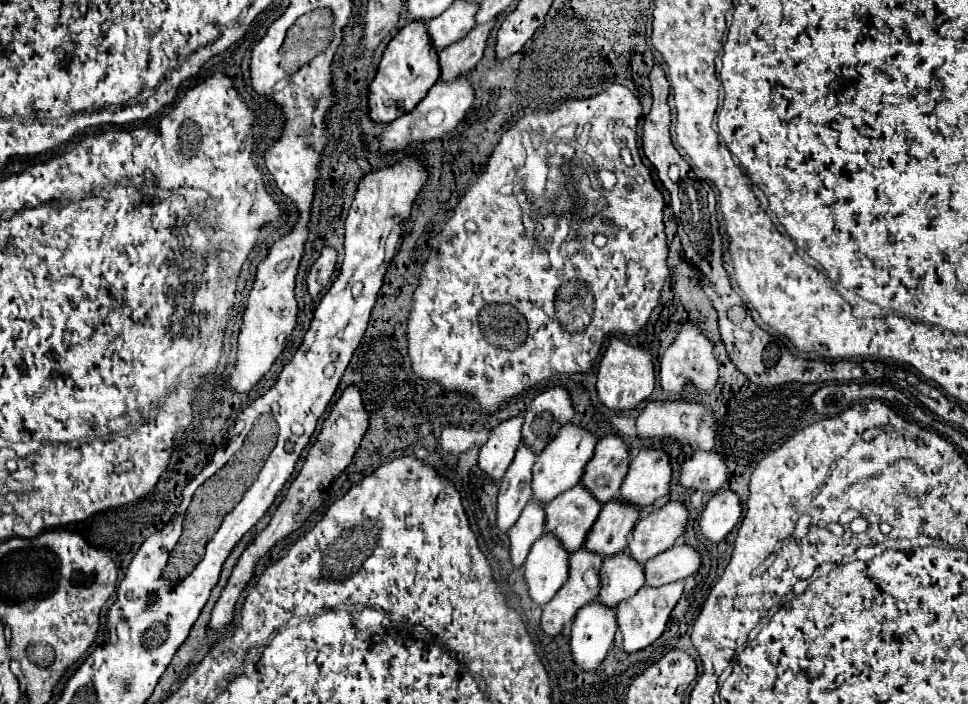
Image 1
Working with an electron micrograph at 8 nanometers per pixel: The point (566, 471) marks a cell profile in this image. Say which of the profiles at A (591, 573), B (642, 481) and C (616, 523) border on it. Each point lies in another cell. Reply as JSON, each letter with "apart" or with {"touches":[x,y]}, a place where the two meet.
{"A":"apart","B":"apart","C":"apart"}

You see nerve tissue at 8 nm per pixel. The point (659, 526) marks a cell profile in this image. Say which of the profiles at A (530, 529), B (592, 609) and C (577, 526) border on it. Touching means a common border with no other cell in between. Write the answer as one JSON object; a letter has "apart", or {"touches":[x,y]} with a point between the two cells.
{"A":"apart","B":"apart","C":"apart"}

